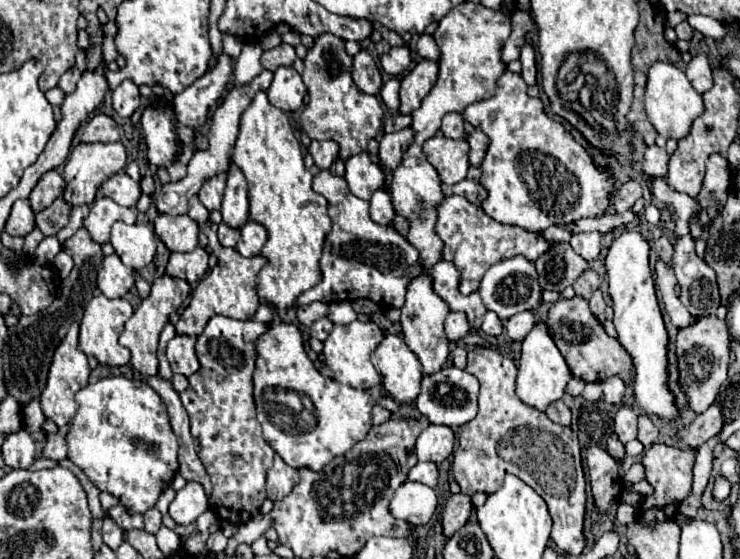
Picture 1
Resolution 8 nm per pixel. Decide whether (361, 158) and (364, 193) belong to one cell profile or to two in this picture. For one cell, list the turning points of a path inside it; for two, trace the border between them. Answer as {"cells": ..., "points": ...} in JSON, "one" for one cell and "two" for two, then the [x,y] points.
{"cells":"one","points":[[353,176]]}

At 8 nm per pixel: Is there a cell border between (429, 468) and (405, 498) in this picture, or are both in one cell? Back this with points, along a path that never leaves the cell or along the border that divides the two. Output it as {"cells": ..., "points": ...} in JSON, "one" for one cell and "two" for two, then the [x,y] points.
{"cells":"two","points":[[407,480],[423,483],[424,485],[428,485],[428,487],[433,487],[437,489]]}

